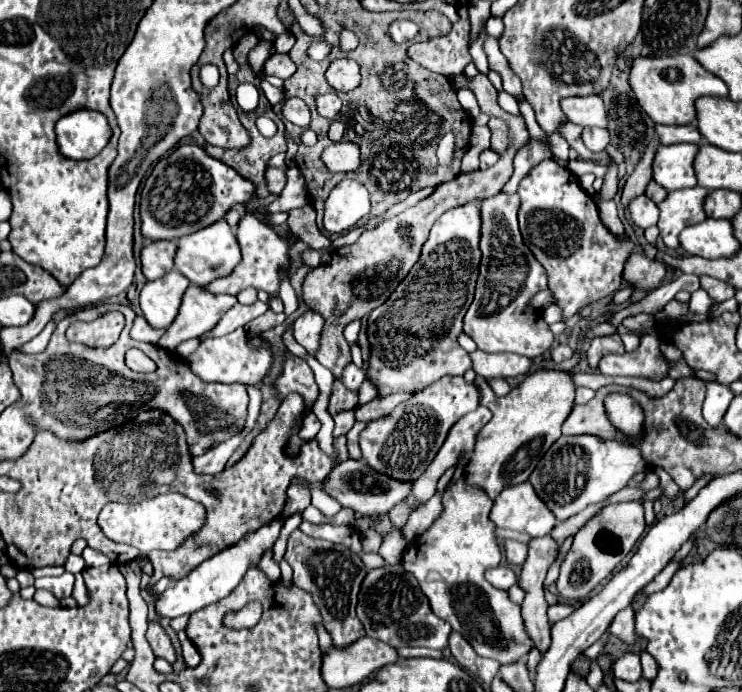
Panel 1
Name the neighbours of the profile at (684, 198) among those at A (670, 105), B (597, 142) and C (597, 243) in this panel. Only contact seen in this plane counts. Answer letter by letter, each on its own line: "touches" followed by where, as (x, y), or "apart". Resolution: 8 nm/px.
A: apart
B: apart
C: apart

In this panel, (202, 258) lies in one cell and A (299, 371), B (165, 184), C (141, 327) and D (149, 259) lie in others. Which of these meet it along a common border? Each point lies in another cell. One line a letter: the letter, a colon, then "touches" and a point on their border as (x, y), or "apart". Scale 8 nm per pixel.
A: apart
B: touches (201, 228)
C: apart
D: touches (175, 255)

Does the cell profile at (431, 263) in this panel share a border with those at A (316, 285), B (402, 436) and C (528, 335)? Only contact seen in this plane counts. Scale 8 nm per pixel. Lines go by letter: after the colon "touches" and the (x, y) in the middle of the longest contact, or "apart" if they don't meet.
A: touches (420, 252)
B: touches (437, 380)
C: touches (479, 265)

